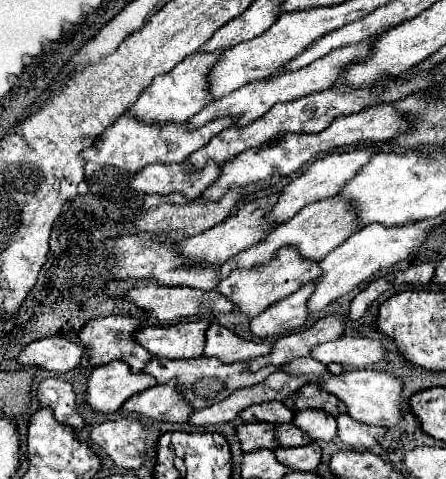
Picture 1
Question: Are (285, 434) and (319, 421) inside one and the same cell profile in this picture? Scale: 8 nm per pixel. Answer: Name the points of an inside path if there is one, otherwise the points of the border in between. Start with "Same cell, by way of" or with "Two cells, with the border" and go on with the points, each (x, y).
Two cells, with the border (292, 422), (296, 427), (298, 427), (300, 431), (303, 431), (303, 434), (307, 435), (307, 438), (311, 439), (311, 442)

